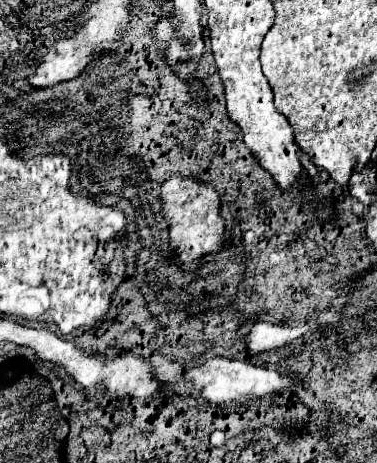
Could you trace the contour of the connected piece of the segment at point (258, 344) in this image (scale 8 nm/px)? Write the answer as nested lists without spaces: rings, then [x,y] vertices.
[[[257,321],[249,333],[249,351],[269,351],[283,347],[295,339],[299,339],[307,331],[307,325],[271,325],[265,321]]]

